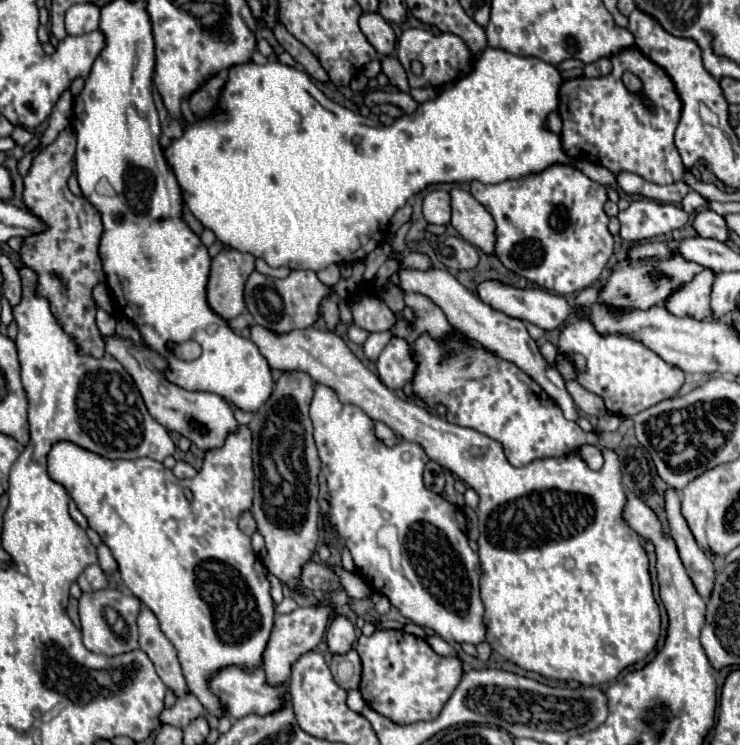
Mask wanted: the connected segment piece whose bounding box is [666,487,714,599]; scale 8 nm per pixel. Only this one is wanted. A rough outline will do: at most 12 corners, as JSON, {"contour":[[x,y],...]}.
{"contour":[[666,491],[670,537],[700,597],[714,587],[714,565],[680,513],[678,491]]}

